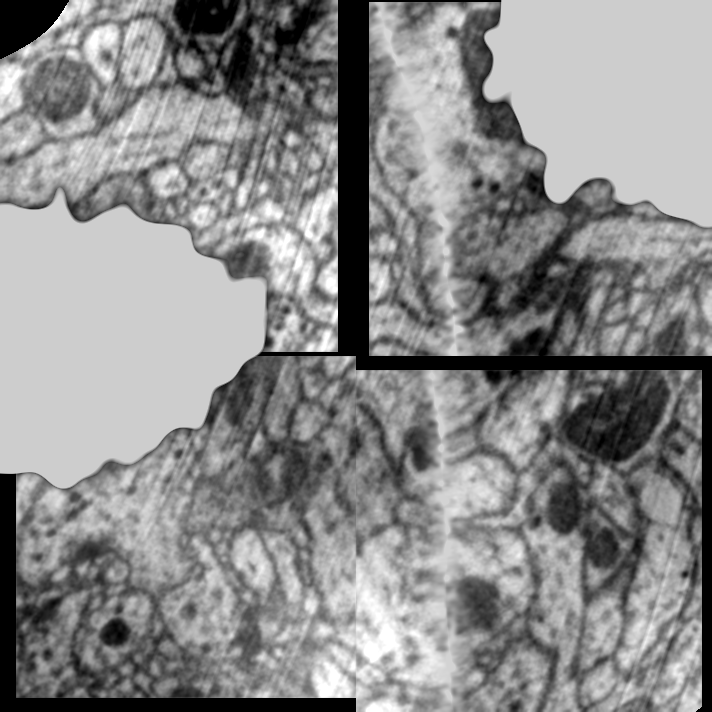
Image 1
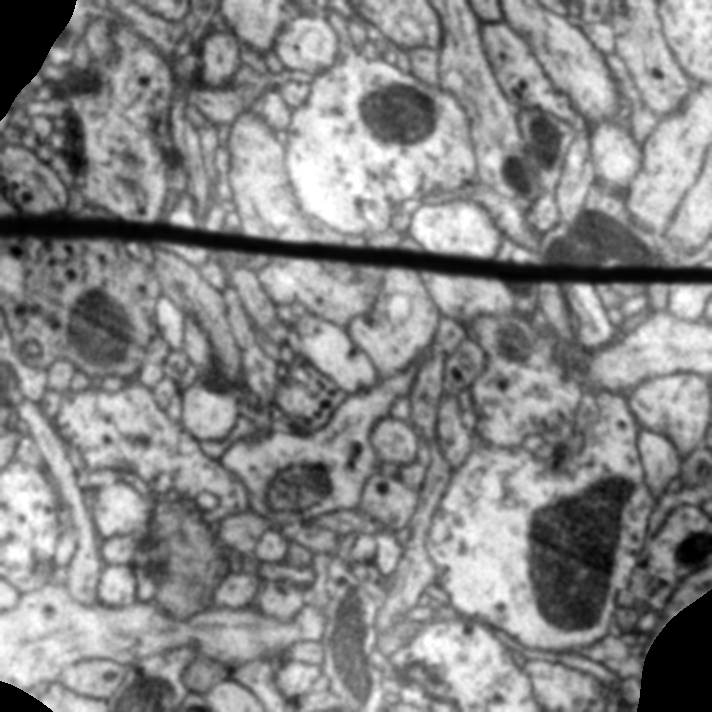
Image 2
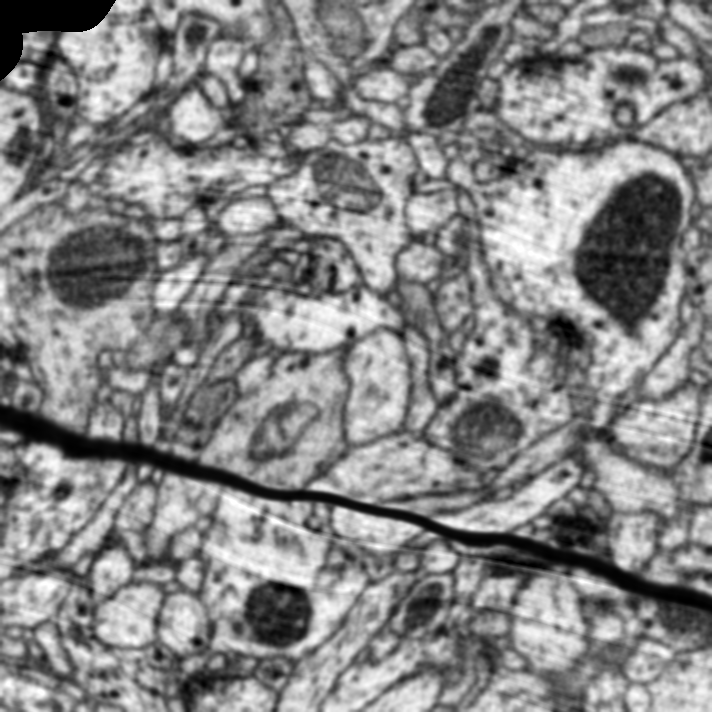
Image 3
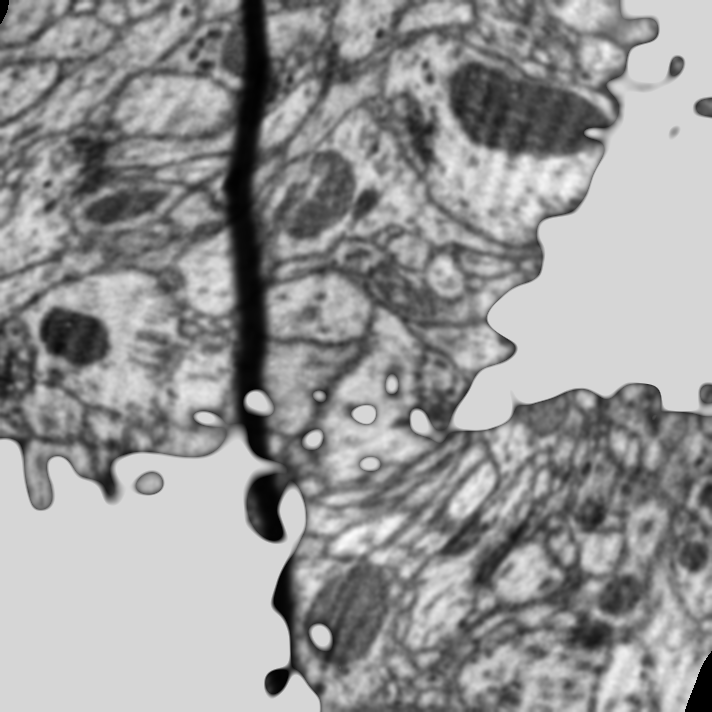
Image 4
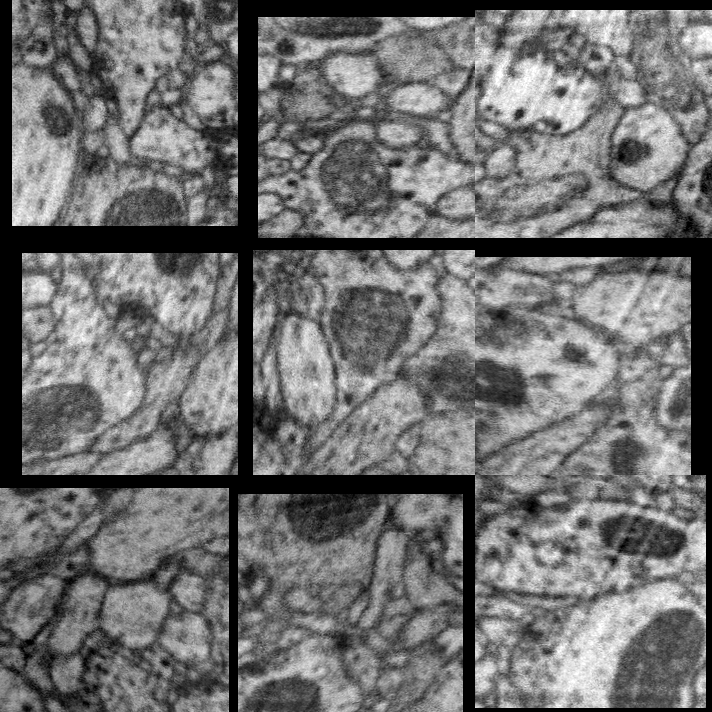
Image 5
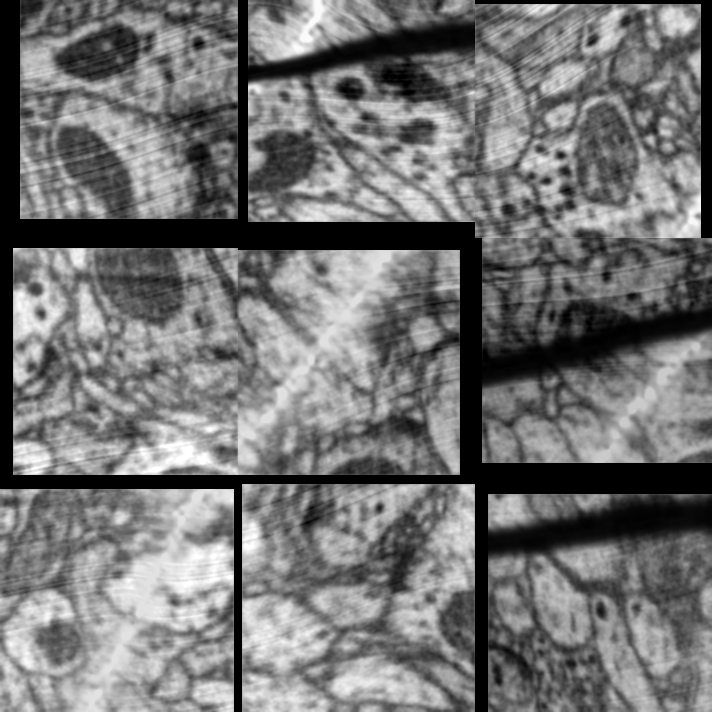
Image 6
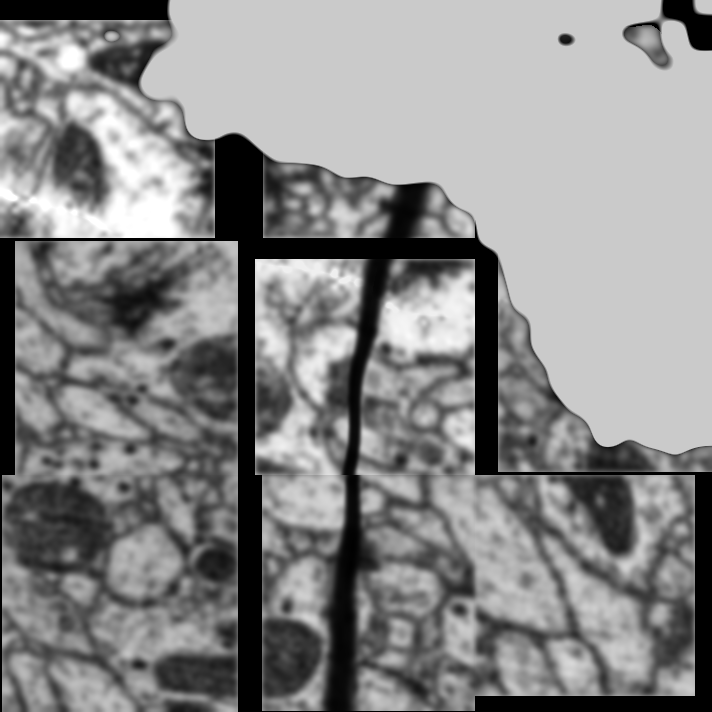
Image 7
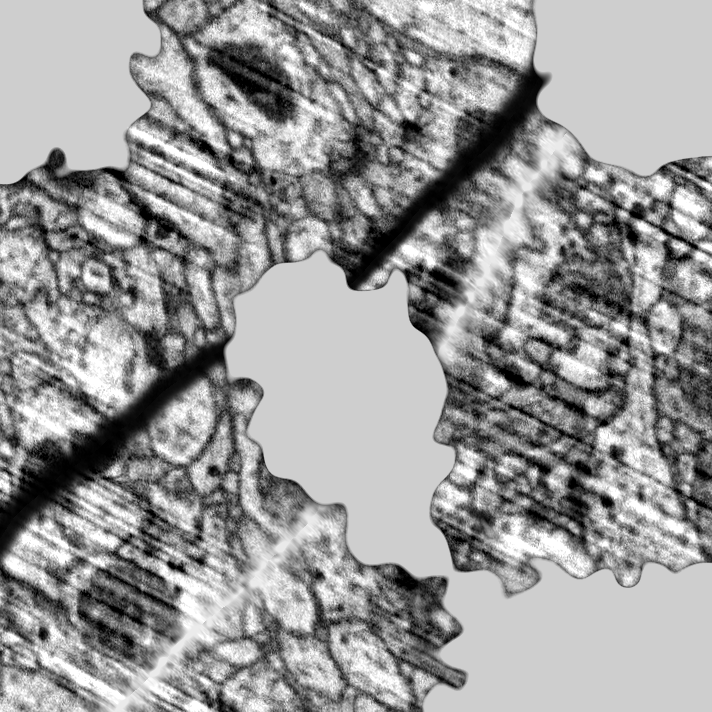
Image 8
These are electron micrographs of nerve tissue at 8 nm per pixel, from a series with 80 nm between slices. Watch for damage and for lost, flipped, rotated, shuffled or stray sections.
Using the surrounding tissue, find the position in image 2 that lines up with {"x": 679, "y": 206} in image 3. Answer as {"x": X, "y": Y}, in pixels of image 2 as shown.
{"x": 595, "y": 625}

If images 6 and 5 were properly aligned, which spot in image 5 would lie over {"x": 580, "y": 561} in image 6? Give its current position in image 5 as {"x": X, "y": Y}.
{"x": 117, "y": 569}

